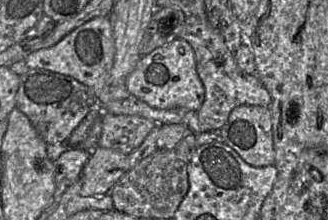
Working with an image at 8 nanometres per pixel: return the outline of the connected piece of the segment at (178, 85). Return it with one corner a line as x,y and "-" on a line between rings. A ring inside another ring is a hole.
180,38
141,56
125,85
131,95
159,109
184,108
197,112
205,98
204,85
196,69
194,50
187,41

